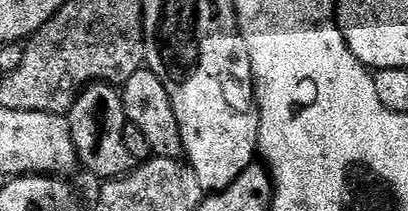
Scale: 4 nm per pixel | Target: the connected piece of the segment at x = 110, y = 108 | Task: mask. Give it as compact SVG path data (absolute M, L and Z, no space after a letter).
M100 83L89 84L81 93L76 93L67 119L78 161L82 165L85 163L95 175L101 176L100 178L112 178L122 175L130 167L129 148L125 145L127 121L118 89L112 83Z

